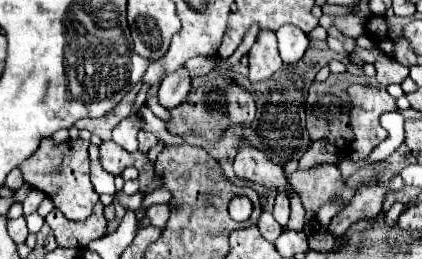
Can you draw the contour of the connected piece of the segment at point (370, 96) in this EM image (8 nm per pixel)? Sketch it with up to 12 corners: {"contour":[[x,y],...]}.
{"contour":[[351,85],[346,158],[362,160],[386,138],[379,119],[396,110],[386,90]]}

